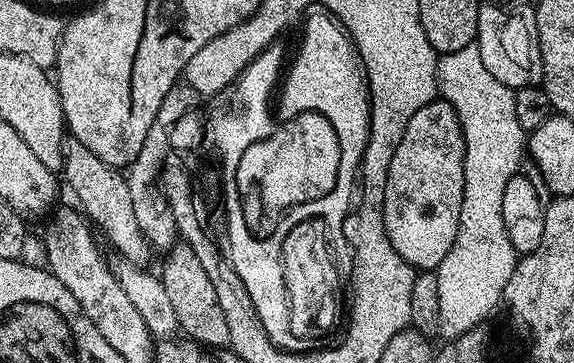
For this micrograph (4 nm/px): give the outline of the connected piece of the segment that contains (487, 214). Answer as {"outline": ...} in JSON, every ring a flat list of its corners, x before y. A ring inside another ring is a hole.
{"outline":[[476,46,441,54,436,61,436,86,439,98,445,99,454,113,458,113,464,134,464,192,458,233,454,237,454,245,450,245,450,253,442,257,440,266,435,270,438,277,440,335,451,341,481,326,485,322,483,319,496,306,501,306,504,290,516,268,518,256,506,233,506,221,502,217,502,196,506,194,506,181,510,181,512,174,520,170,520,164,525,158,526,131,518,125,517,114,514,113,515,90,502,85,502,81,498,81,498,77,486,69]]}

